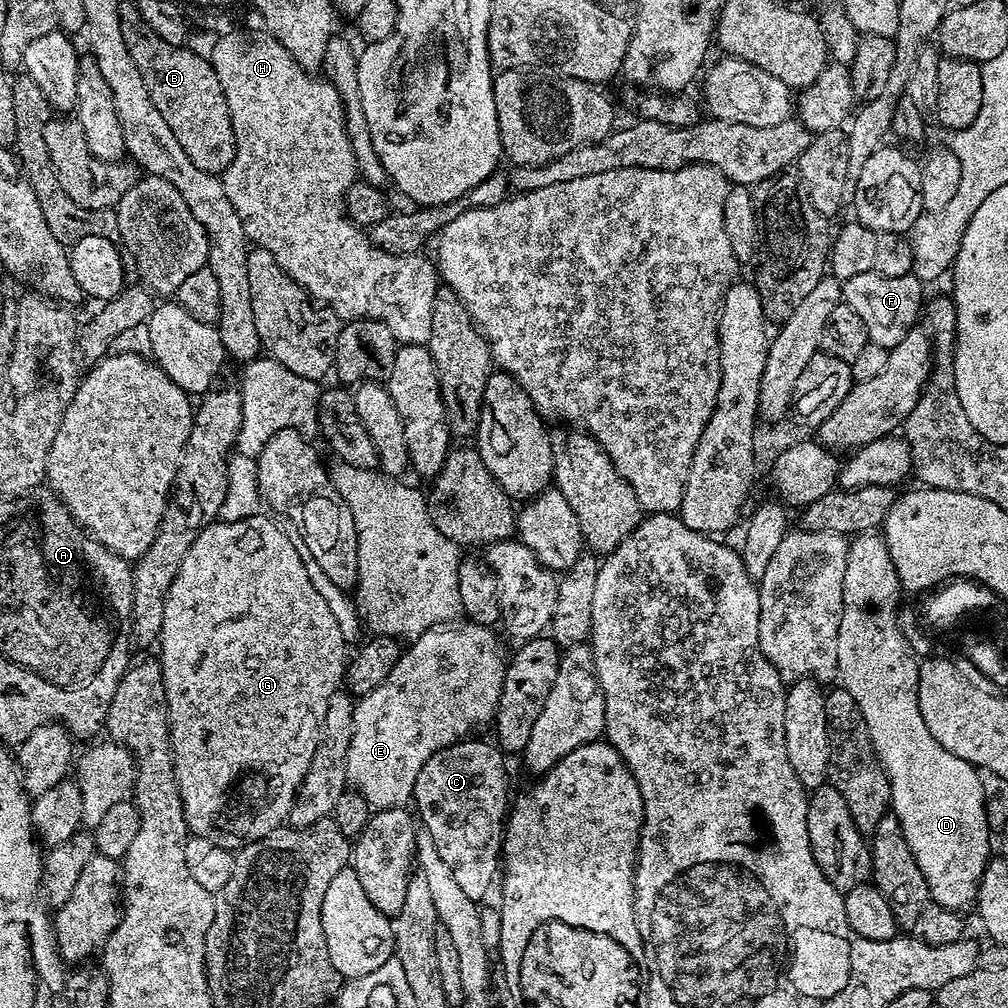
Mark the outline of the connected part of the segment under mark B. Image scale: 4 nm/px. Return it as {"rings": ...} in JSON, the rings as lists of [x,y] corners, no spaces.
{"rings":[[[121,3],[120,22],[126,50],[130,50],[130,58],[134,58],[134,66],[138,66],[142,82],[146,82],[148,97],[154,106],[158,106],[158,114],[166,118],[166,126],[174,130],[174,138],[178,138],[182,150],[186,150],[190,162],[194,162],[198,170],[223,173],[234,158],[236,139],[226,96],[222,94],[222,86],[212,68],[211,59],[204,57],[203,60],[188,46],[171,44],[166,38],[154,34],[154,30],[146,26],[135,3]]]}

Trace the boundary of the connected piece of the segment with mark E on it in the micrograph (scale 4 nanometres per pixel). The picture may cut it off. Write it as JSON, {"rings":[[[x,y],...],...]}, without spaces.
{"rings":[[[440,622],[435,626],[424,628],[423,631],[411,641],[413,644],[410,645],[409,648],[405,647],[400,655],[392,661],[392,667],[389,668],[388,672],[365,691],[368,693],[366,693],[361,700],[357,699],[355,701],[350,719],[350,731],[346,736],[348,749],[344,752],[344,772],[348,775],[347,783],[355,788],[357,792],[360,792],[369,805],[376,804],[372,806],[375,806],[377,809],[395,805],[397,801],[399,801],[396,799],[398,799],[403,792],[405,795],[406,776],[404,780],[404,771],[408,768],[408,759],[411,758],[412,751],[414,751],[423,740],[428,740],[431,736],[444,735],[448,735],[448,738],[460,738],[465,734],[471,733],[468,731],[471,730],[472,724],[478,723],[479,720],[491,721],[493,719],[496,711],[496,702],[500,697],[500,678],[502,675],[502,656],[500,660],[500,652],[496,649],[496,636],[492,633],[493,629],[491,627],[482,624],[475,624],[473,622],[463,622],[464,624],[452,623],[456,622]]]}

